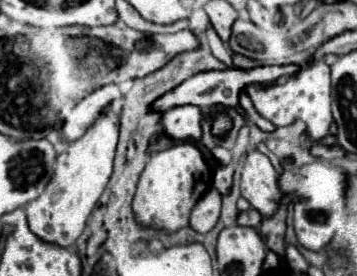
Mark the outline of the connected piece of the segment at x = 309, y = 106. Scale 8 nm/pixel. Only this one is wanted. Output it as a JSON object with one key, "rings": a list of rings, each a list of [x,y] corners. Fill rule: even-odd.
{"rings":[[[317,59],[311,67],[301,69],[299,73],[291,75],[287,79],[287,83],[277,85],[277,83],[269,83],[269,85],[249,85],[247,87],[255,109],[269,119],[275,127],[283,127],[283,125],[291,125],[293,121],[301,119],[307,125],[307,131],[313,133],[313,141],[321,141],[323,137],[329,135],[329,125],[333,123],[331,117],[331,83],[329,83],[329,65],[325,65],[321,59]]]}

